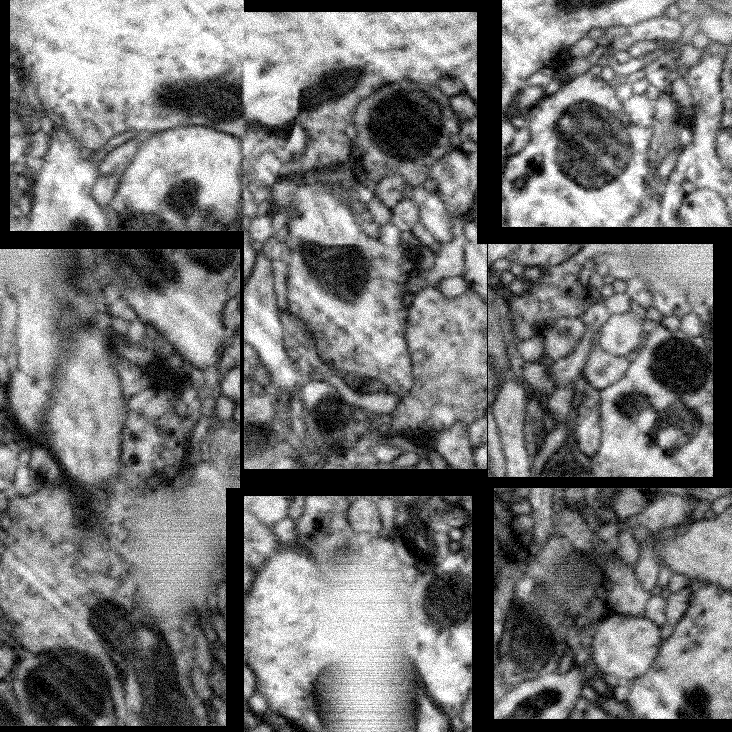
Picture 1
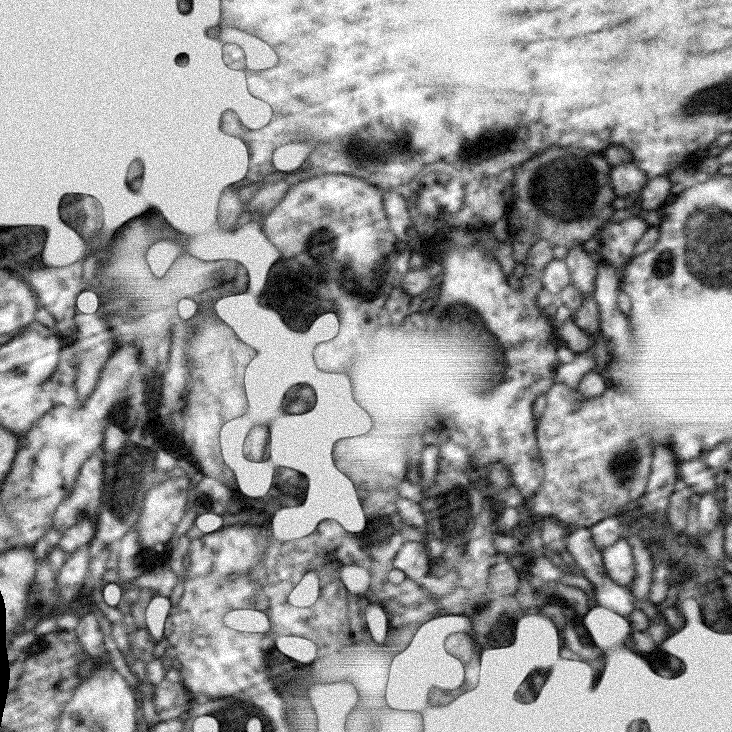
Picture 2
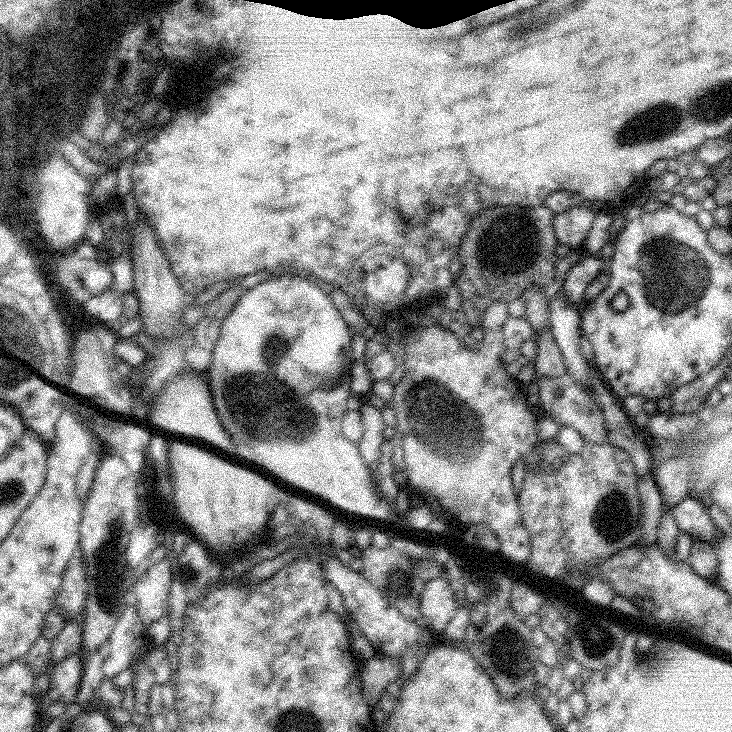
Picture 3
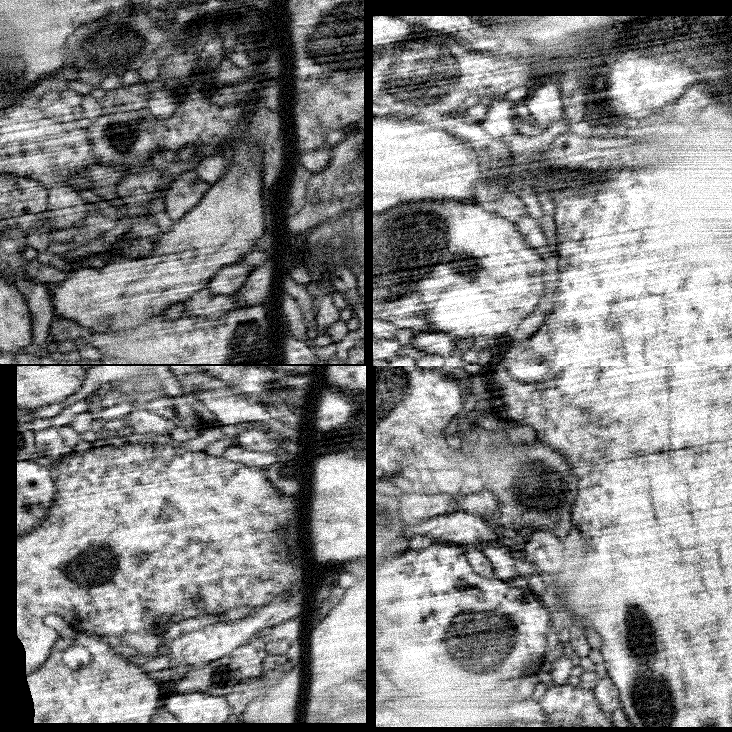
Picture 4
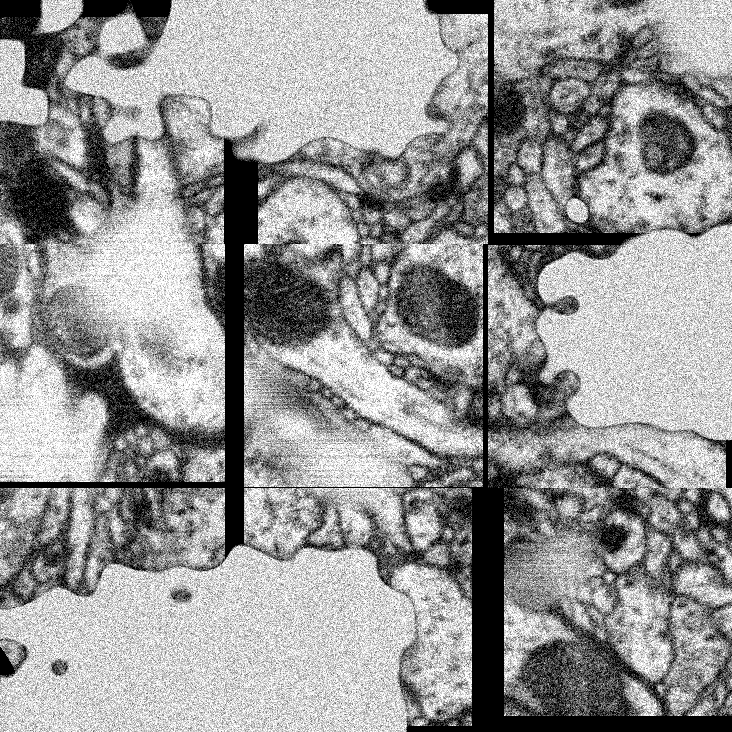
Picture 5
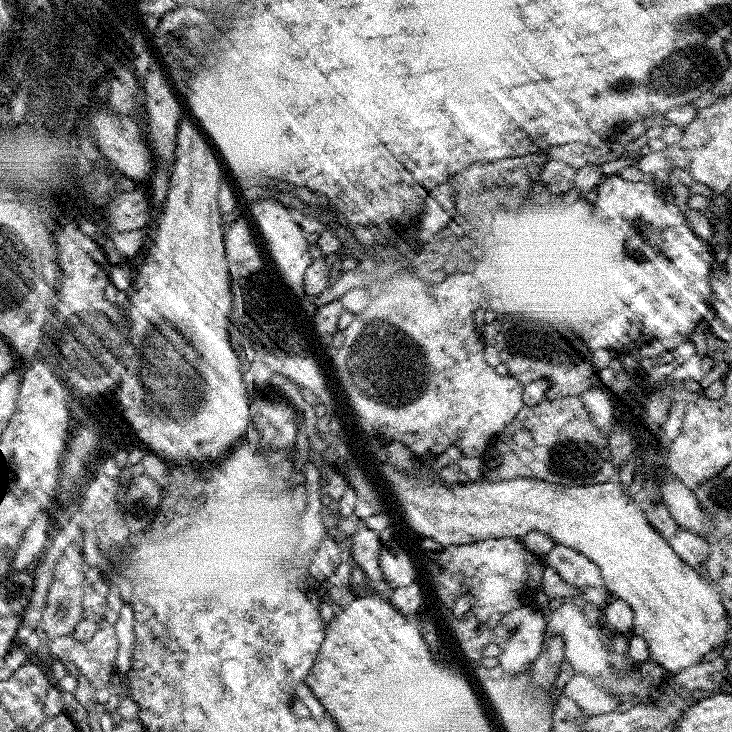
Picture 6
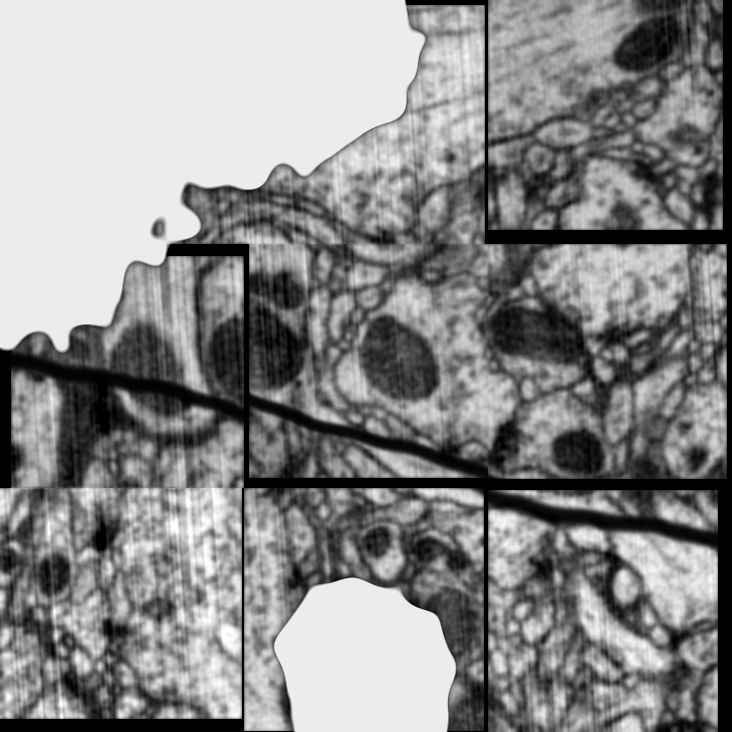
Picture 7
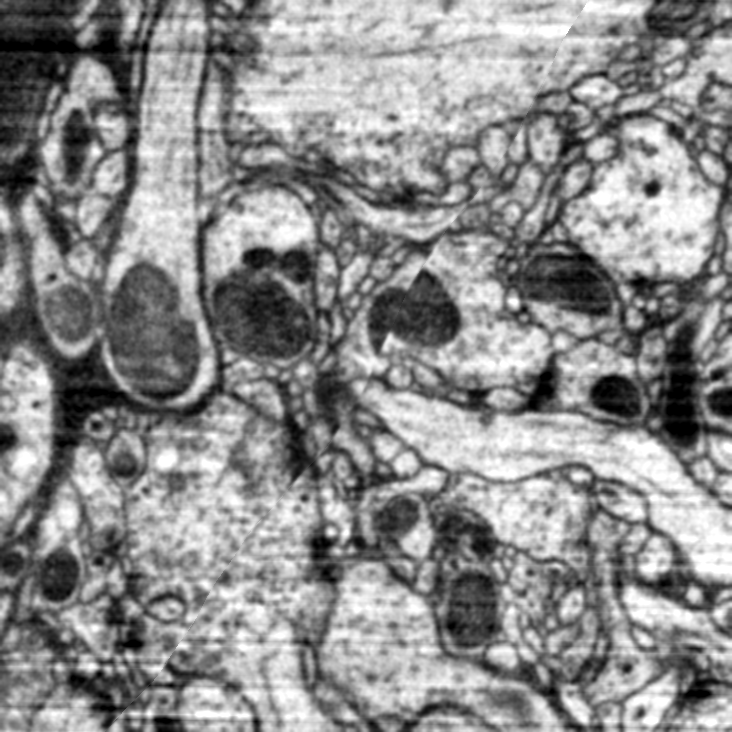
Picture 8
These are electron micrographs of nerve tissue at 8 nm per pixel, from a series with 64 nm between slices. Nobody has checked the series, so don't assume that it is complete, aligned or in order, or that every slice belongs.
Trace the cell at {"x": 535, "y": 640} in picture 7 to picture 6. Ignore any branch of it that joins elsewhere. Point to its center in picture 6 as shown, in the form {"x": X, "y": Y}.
{"x": 520, "y": 636}

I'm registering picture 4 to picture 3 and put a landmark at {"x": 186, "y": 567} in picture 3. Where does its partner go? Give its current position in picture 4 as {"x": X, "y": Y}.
{"x": 290, "y": 470}

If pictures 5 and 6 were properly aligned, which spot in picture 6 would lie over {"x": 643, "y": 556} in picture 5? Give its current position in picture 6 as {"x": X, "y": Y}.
{"x": 535, "y": 651}

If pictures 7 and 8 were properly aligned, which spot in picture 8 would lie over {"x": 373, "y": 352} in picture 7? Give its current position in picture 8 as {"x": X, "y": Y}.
{"x": 379, "y": 322}

